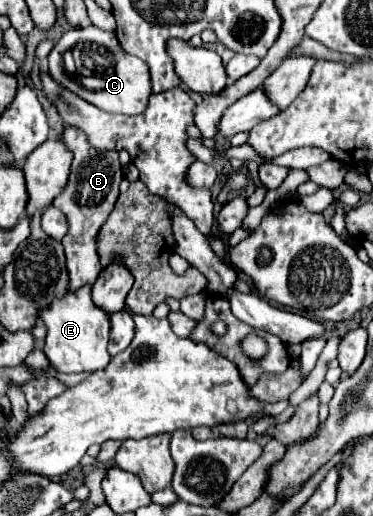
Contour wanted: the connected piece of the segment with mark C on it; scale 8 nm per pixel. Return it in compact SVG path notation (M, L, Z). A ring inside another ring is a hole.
M97 26L71 28L61 36L51 54L47 56L49 76L63 88L75 92L85 102L125 116L143 114L151 96L149 66L137 56L125 54L113 32L105 32ZM89 86L89 88L87 88Z

